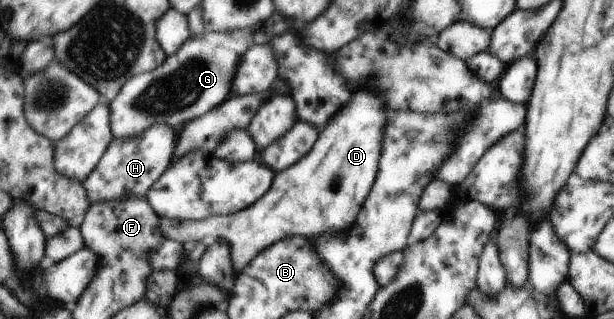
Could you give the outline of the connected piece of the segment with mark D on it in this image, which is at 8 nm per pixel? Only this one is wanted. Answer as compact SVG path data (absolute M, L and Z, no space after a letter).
M355 93L355 95L351 97L351 107L349 107L349 103L347 103L347 107L343 107L343 109L341 109L341 111L339 111L331 121L329 121L329 125L327 125L327 127L323 127L323 129L319 131L319 139L317 139L317 143L313 145L313 151L309 151L309 155L307 155L307 157L303 157L297 165L293 165L293 167L289 167L289 169L285 169L285 171L281 171L281 173L277 173L277 175L275 175L275 179L273 179L271 189L269 189L269 191L267 191L267 193L265 193L257 203L253 203L251 207L247 207L247 209L243 209L243 211L239 211L239 213L235 213L235 215L209 217L209 219L203 219L203 221L179 221L179 219L175 218L160 217L159 227L161 227L164 237L166 239L179 241L179 243L189 243L187 247L190 247L191 243L209 243L209 241L213 241L213 239L217 239L217 237L223 237L223 239L227 239L227 241L229 241L229 245L231 245L233 271L235 271L235 273L241 273L241 271L251 263L251 259L253 259L253 257L257 257L263 249L267 249L269 245L273 245L273 243L275 243L275 241L279 241L279 239L293 237L293 235L301 235L301 237L309 237L309 239L311 239L311 237L321 237L321 235L342 235L345 231L349 231L349 229L353 227L355 217L357 217L357 213L361 211L361 207L363 207L363 203L365 203L365 199L367 199L369 191L371 191L373 181L375 181L377 163L379 163L379 157L381 157L381 137L383 137L383 127L385 127L385 113L383 113L383 111L385 111L385 109L383 109L383 101L381 101L381 99L377 99L373 93Z

